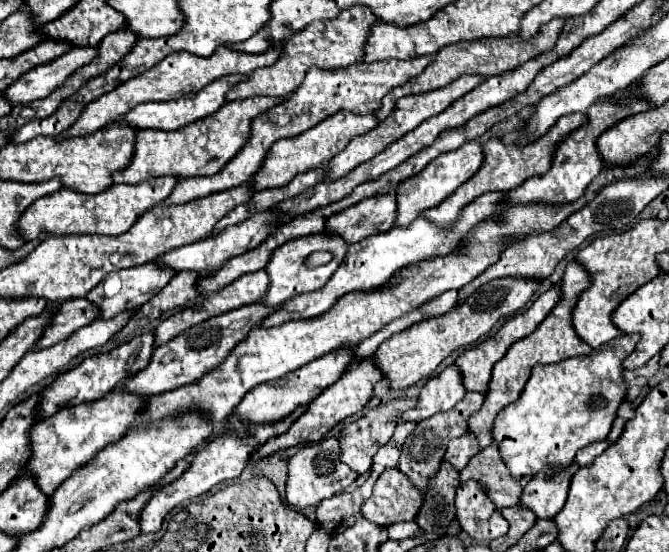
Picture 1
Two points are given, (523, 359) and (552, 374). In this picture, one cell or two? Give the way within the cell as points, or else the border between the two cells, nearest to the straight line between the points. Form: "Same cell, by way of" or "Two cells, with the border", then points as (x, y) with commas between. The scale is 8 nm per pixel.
Two cells, with the border (516, 400), (524, 390), (528, 379), (531, 377), (532, 369), (536, 365), (559, 363), (564, 361), (564, 359), (587, 355)

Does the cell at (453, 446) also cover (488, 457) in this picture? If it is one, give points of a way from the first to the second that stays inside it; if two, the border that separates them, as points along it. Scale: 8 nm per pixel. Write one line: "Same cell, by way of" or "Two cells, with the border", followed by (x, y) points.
Two cells, with the border (459, 472), (466, 467), (468, 461), (474, 455), (479, 453), (479, 450)

